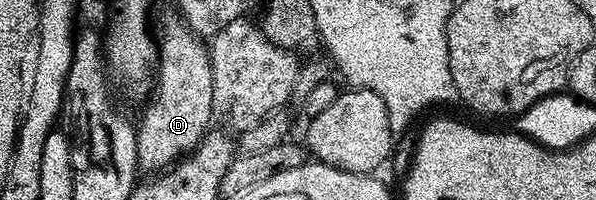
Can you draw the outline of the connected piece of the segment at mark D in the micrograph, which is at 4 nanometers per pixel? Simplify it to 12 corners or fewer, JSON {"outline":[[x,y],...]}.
{"outline":[[184,20],[163,25],[138,168],[158,173],[213,123],[208,46]]}

